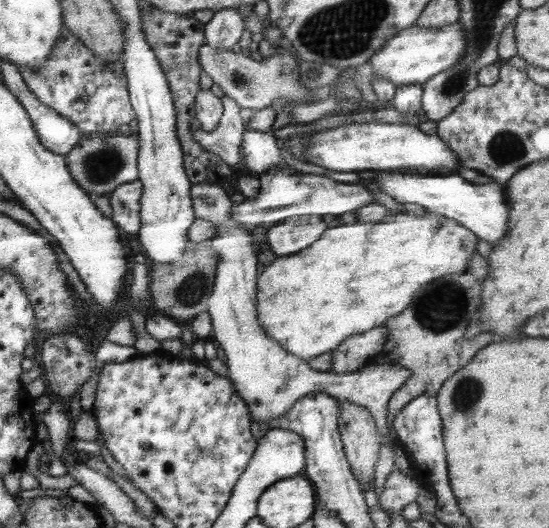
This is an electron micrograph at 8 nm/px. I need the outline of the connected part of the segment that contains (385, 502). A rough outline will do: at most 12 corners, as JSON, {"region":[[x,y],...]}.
{"region":[[397,468],[386,476],[379,506],[400,512],[416,500],[419,478]]}

